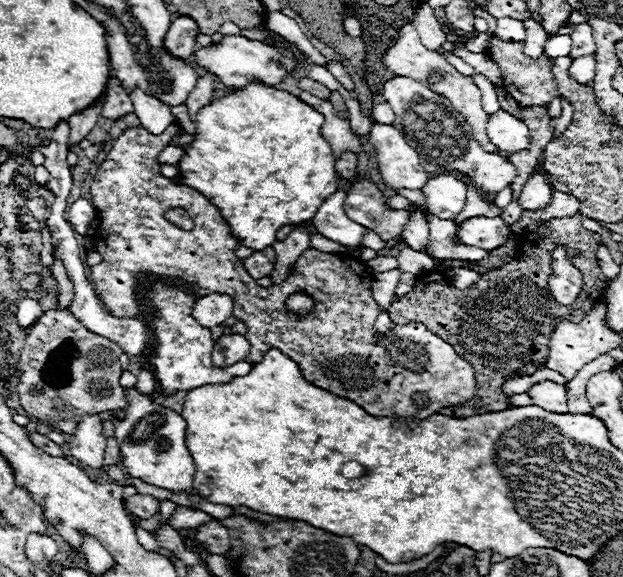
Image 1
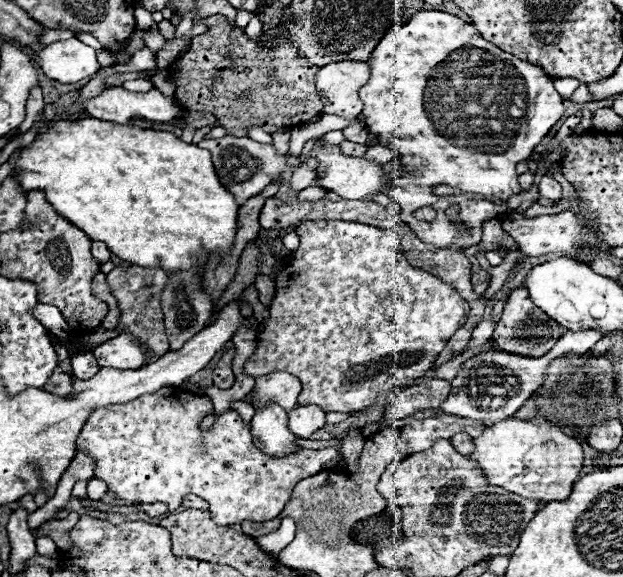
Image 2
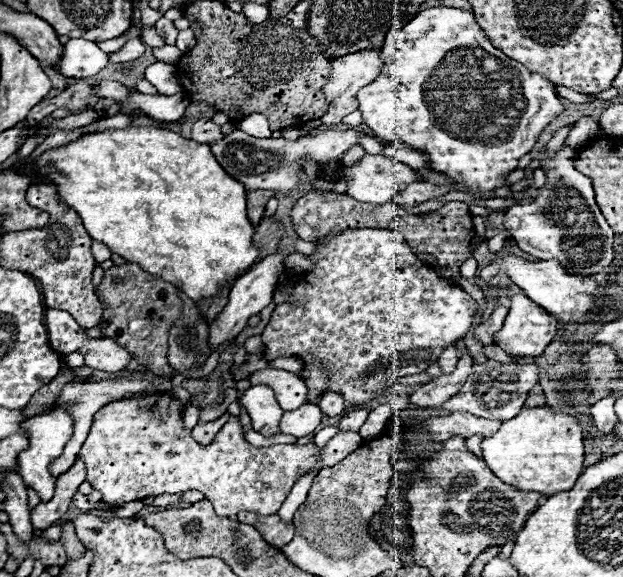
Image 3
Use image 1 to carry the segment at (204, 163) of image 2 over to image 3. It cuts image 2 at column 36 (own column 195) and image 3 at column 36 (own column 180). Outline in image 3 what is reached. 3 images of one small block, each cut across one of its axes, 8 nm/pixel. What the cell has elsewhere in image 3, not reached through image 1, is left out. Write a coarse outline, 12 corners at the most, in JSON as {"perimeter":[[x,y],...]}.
{"perimeter":[[154,126],[32,162],[94,240],[218,294],[260,256],[244,186]]}

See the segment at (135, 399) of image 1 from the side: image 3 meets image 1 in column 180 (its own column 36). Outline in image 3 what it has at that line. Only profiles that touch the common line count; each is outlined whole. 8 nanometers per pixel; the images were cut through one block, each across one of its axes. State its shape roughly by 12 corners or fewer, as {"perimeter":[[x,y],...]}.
{"perimeter":[[64,408],[22,422],[30,438],[20,476],[42,502],[54,496],[48,466],[72,436]]}

